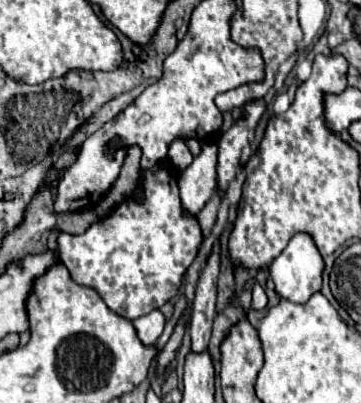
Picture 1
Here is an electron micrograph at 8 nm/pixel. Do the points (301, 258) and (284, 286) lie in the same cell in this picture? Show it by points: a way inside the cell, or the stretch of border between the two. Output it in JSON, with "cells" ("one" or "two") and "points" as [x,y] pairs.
{"cells":"one","points":[[288,272]]}

